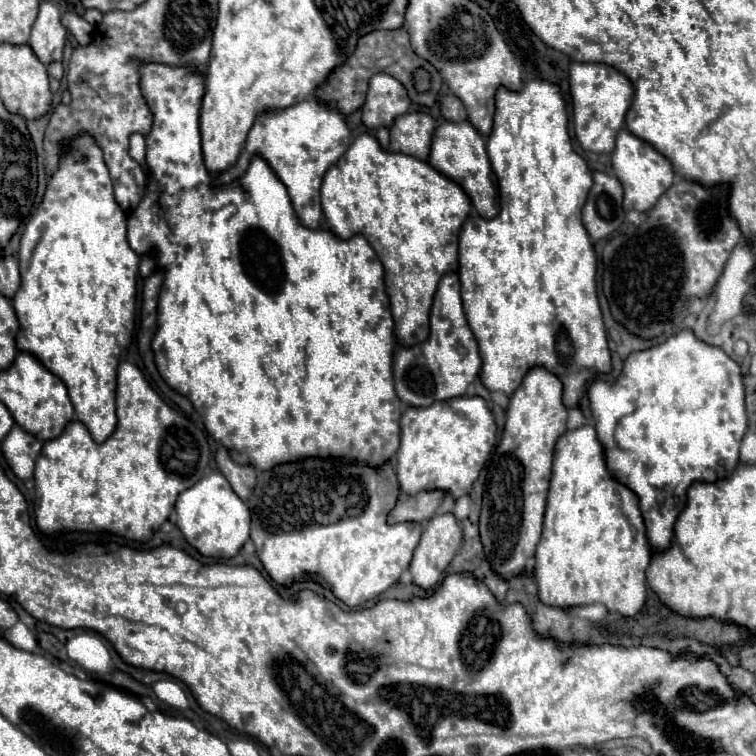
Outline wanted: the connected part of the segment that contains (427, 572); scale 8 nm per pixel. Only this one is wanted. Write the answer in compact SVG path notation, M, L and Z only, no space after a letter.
M451 512L433 516L427 522L425 532L413 552L413 560L409 566L413 582L423 590L435 588L441 582L445 568L457 554L461 540L463 532Z

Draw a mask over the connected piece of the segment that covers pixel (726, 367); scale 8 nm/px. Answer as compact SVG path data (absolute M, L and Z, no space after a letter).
M685 328L677 334L671 334L663 344L657 344L653 348L647 350L639 350L639 352L631 352L623 364L623 370L619 374L619 378L615 382L593 382L587 390L589 396L589 404L591 404L591 412L595 418L595 428L597 428L597 436L605 446L605 456L607 456L607 466L613 472L613 476L617 480L621 480L623 484L627 484L641 502L641 512L645 518L645 526L647 526L647 536L649 536L649 544L651 548L667 548L667 544L671 542L671 532L673 532L673 524L679 516L679 508L685 508L687 502L687 488L693 482L715 482L719 478L729 476L735 470L735 464L739 462L739 446L741 446L741 438L747 430L747 412L745 412L745 388L743 388L743 374L739 364L729 358L721 348L705 344L703 340L699 340L693 330Z

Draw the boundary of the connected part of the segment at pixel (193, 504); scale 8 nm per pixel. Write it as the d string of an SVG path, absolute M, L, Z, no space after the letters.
M215 470L179 494L175 504L175 524L181 528L187 542L193 544L203 556L231 558L249 538L251 512L247 504L233 492L227 478Z

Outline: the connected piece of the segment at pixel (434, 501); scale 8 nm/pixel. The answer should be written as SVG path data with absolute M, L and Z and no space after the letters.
M423 490L423 492L417 492L413 496L401 494L395 510L389 516L389 520L391 520L391 524L393 522L403 522L403 520L425 522L437 512L437 508L445 500L445 496L447 494L443 490L429 490L429 492Z

